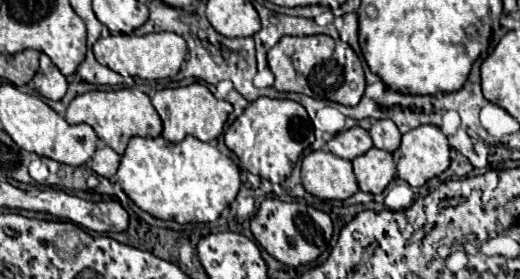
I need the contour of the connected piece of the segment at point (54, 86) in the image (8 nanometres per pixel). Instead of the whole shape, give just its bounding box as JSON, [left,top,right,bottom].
[34,53,68,101]

